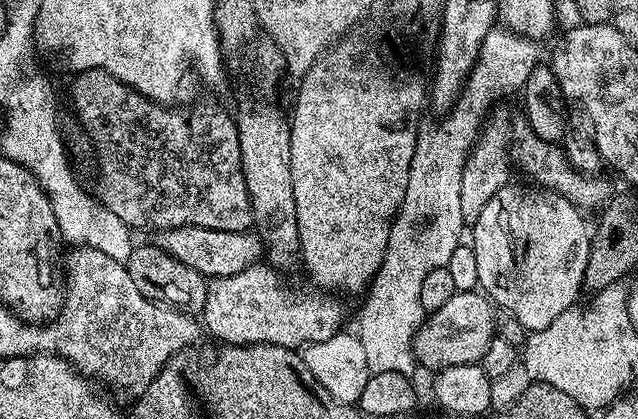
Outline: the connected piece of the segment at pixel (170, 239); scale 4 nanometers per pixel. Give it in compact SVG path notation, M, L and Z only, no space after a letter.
M178 226L177 228L161 228L155 233L154 243L166 254L178 258L190 270L198 270L201 276L229 276L246 270L252 264L261 263L266 249L264 241L255 231L227 232L226 230L210 230L202 226Z

